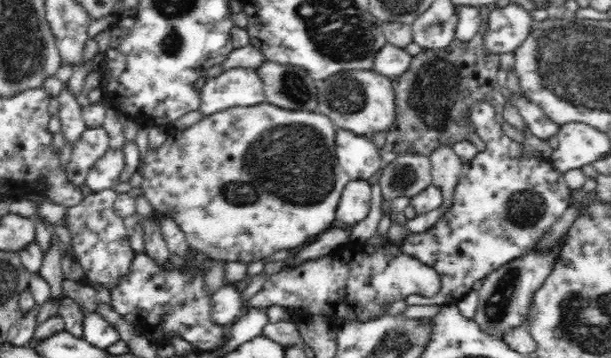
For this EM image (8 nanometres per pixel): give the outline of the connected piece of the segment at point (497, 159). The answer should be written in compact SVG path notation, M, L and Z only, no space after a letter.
M474 102L465 113L469 118L475 134L489 144L487 148L513 148L513 150L485 150L477 153L471 161L462 167L460 180L454 195L454 205L442 218L429 229L429 232L411 233L401 244L402 253L419 260L437 271L441 281L440 291L436 295L426 297L420 294L408 295L405 302L408 306L455 305L473 288L477 280L485 278L497 268L509 262L521 259L529 254L540 242L547 230L551 229L570 208L571 192L563 172L541 160L523 160L521 144L513 142L511 137L501 136L499 140L491 140L495 130L495 116L498 112L491 103Z

